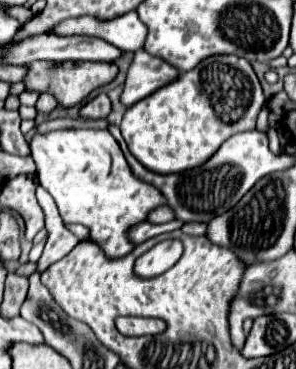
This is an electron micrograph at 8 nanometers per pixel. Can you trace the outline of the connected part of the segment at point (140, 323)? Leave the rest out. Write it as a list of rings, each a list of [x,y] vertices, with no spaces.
[[[119,317],[116,328],[126,336],[148,336],[164,332],[166,323],[157,318]]]

